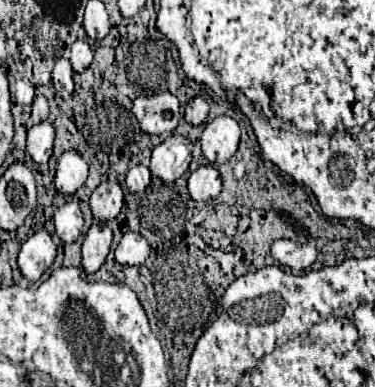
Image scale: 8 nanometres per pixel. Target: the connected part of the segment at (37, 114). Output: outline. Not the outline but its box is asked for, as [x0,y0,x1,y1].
[32,97,48,123]

